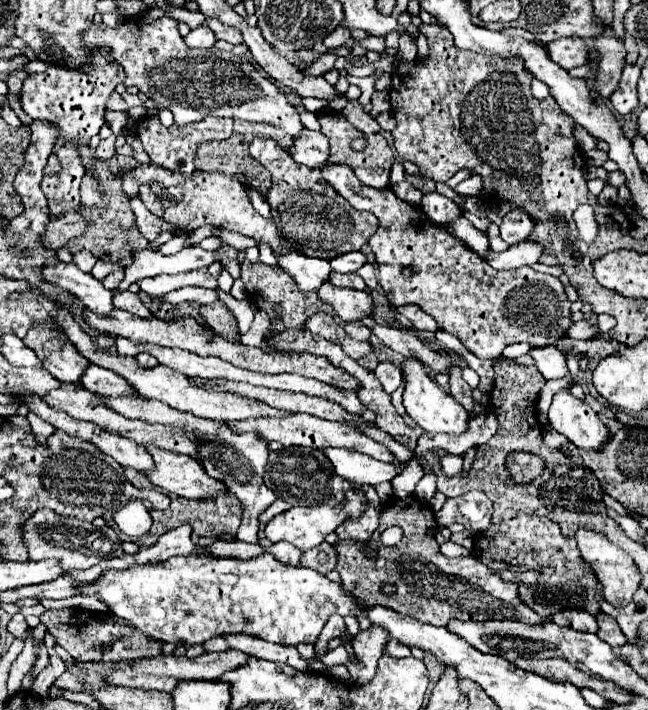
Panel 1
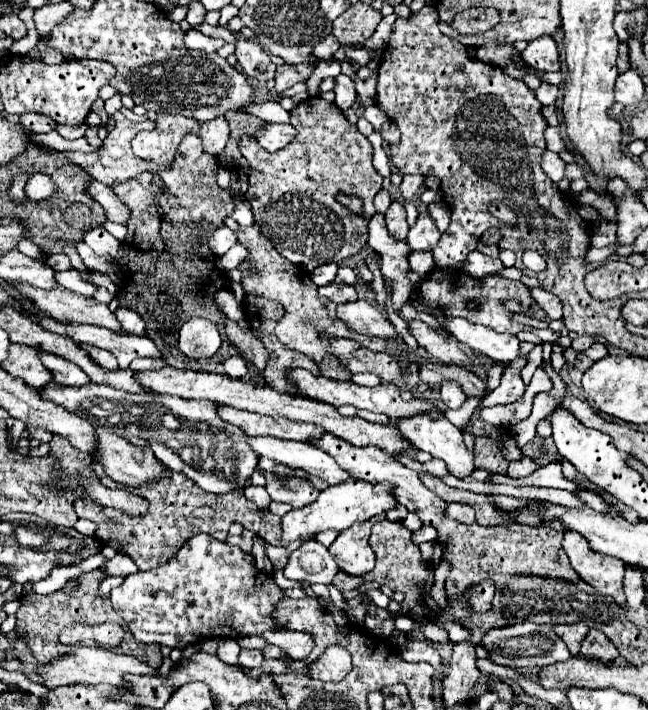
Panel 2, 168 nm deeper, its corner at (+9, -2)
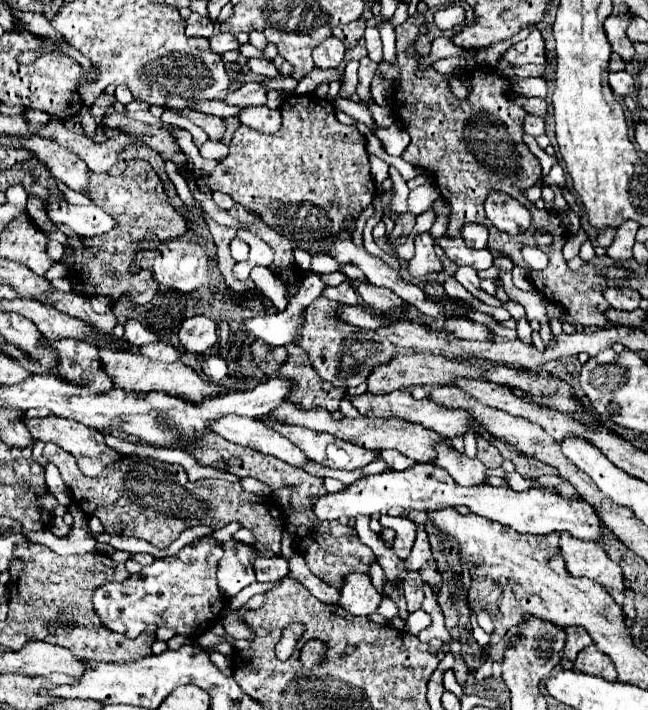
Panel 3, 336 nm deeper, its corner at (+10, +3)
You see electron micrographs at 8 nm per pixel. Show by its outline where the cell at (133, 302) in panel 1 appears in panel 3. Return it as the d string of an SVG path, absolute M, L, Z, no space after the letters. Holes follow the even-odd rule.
M128 319L126 323L124 323L124 337L132 343L132 345L144 345L144 343L152 343L152 341L156 341L158 337L152 333L152 331L148 331L142 323L136 323L136 319Z

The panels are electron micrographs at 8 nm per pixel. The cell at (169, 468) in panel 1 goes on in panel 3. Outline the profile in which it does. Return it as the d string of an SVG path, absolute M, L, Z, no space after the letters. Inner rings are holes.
M48 415L44 419L26 419L28 423L28 429L32 433L32 437L36 441L44 441L44 443L56 443L58 447L62 447L64 451L70 451L76 459L78 459L78 467L82 473L94 477L94 475L100 475L100 471L108 465L108 463L116 463L116 461L122 461L124 455L120 455L118 451L114 451L112 447L108 447L104 443L104 433L96 431L96 429L90 429L86 425L80 425L76 423L74 419L66 419L66 417L56 417L56 415Z

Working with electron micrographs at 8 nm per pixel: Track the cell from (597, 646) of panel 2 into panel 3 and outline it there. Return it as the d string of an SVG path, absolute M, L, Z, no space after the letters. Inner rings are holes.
M590 643L588 647L584 647L576 661L574 661L574 669L580 671L580 673L588 673L588 675L598 675L598 677L604 677L608 681L616 681L616 667L612 663L612 659L598 651L596 643Z

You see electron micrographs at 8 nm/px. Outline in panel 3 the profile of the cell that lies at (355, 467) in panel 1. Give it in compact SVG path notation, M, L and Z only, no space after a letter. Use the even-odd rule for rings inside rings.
M224 415L220 421L212 423L212 431L230 443L244 445L266 455L274 455L296 467L310 463L304 451L300 451L290 439L282 437L280 433L266 427L262 421L252 419L252 417Z

